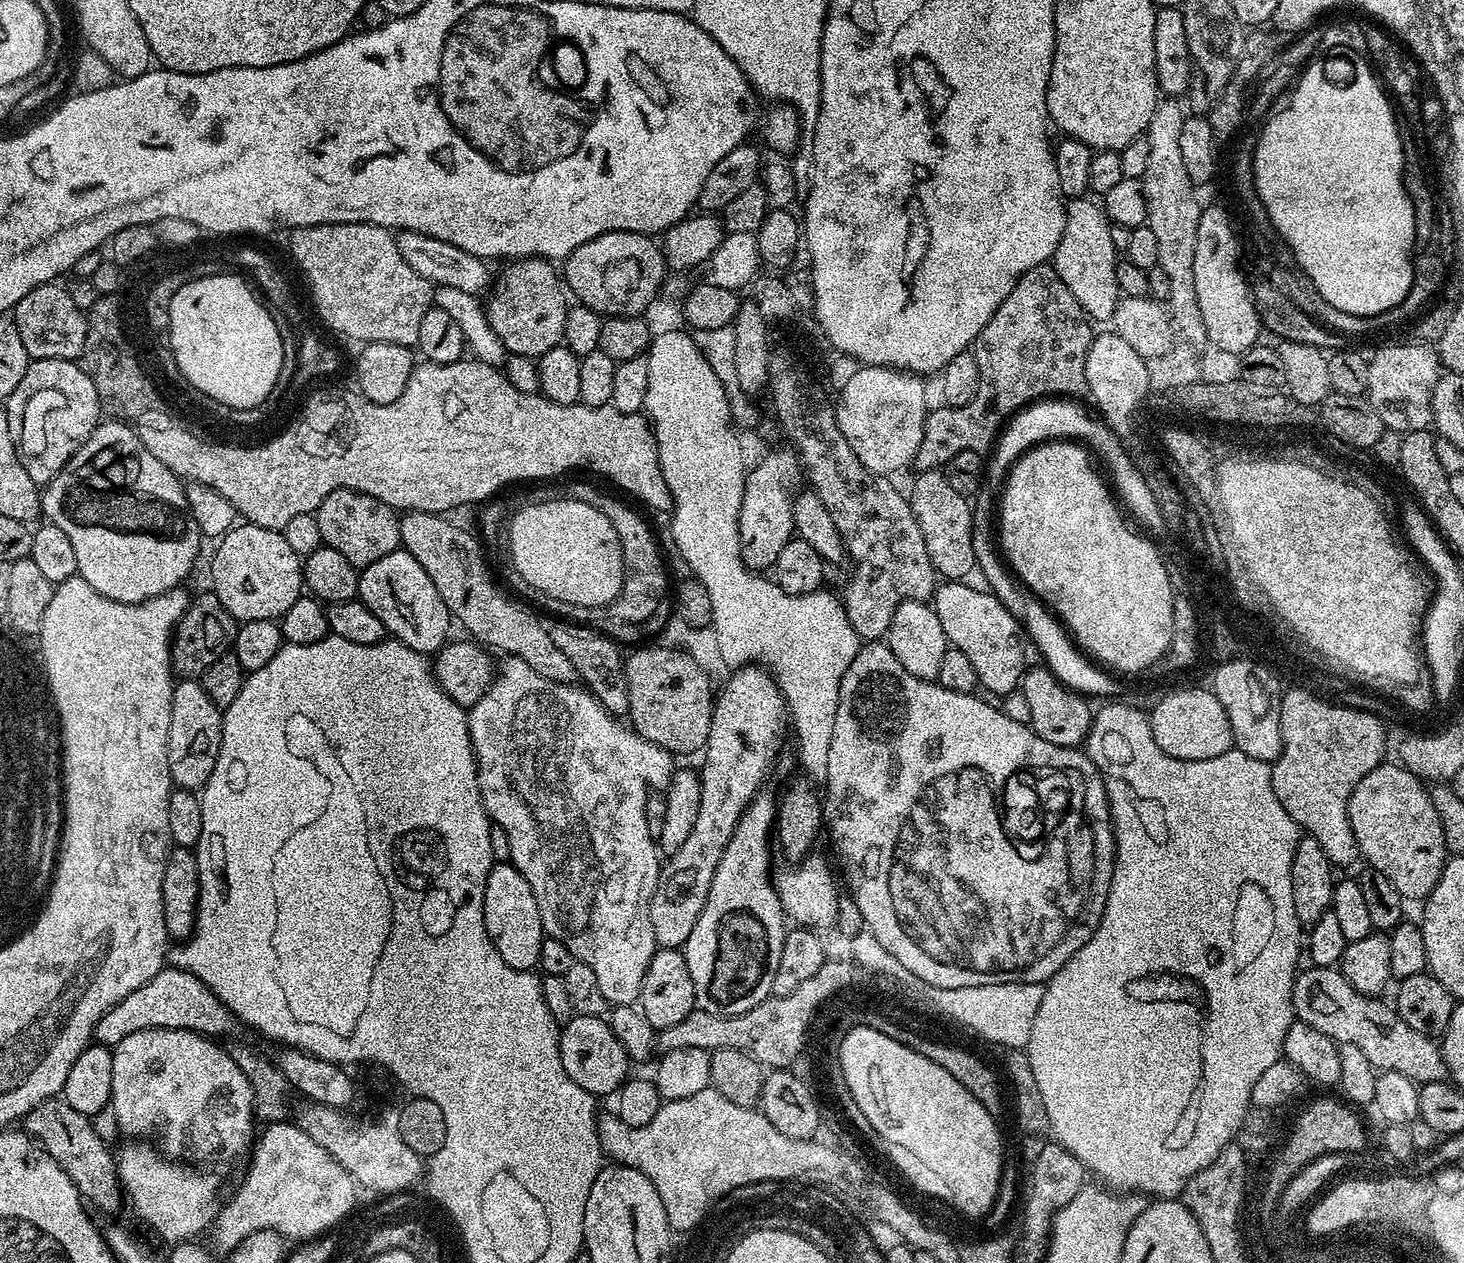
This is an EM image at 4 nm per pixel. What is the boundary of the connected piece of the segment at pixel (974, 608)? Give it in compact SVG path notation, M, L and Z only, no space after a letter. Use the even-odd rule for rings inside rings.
M950 580L937 587L934 607L938 622L942 622L942 630L946 630L949 645L962 650L962 654L970 658L980 679L980 688L993 692L997 698L1003 698L1008 693L1017 691L1024 678L1024 659L1029 652L1024 630L1014 614L1010 614L1010 610L1006 610L1006 606L998 602L994 593L968 583L972 582Z

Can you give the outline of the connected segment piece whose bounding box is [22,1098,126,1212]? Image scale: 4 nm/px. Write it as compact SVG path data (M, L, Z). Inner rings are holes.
M53 1098L45 1104L39 1104L37 1108L31 1108L22 1121L22 1128L33 1141L39 1144L40 1140L44 1147L41 1149L46 1155L54 1158L54 1162L58 1162L58 1166L62 1166L62 1170L70 1174L81 1197L93 1209L96 1207L100 1212L116 1212L123 1204L125 1207L124 1189L120 1187L120 1176L116 1173L113 1153L108 1153L103 1138L96 1133L92 1124L95 1123L89 1117L78 1114L74 1106L64 1103L63 1099Z

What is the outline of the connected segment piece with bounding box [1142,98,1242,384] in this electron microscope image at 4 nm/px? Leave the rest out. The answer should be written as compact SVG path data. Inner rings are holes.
M1176 98L1161 99L1148 123L1146 135L1150 142L1150 155L1142 178L1148 207L1146 226L1154 230L1154 238L1158 242L1158 265L1170 278L1166 307L1173 329L1184 328L1184 332L1188 332L1188 340L1204 348L1204 376L1208 376L1208 383L1230 383L1241 375L1240 356L1234 352L1223 352L1208 343L1206 322L1202 322L1202 309L1198 306L1198 294L1194 290L1194 242L1198 238L1202 203L1196 197L1197 185L1192 183L1190 174L1186 174L1186 162L1182 162L1181 139L1186 108L1180 103Z

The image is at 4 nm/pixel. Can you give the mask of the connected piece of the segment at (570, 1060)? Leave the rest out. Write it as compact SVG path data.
M573 1016L569 1024L560 1028L560 1057L562 1066L582 1090L597 1098L611 1097L629 1075L630 1061L622 1042L614 1038L614 1030L607 1019L599 1016Z

